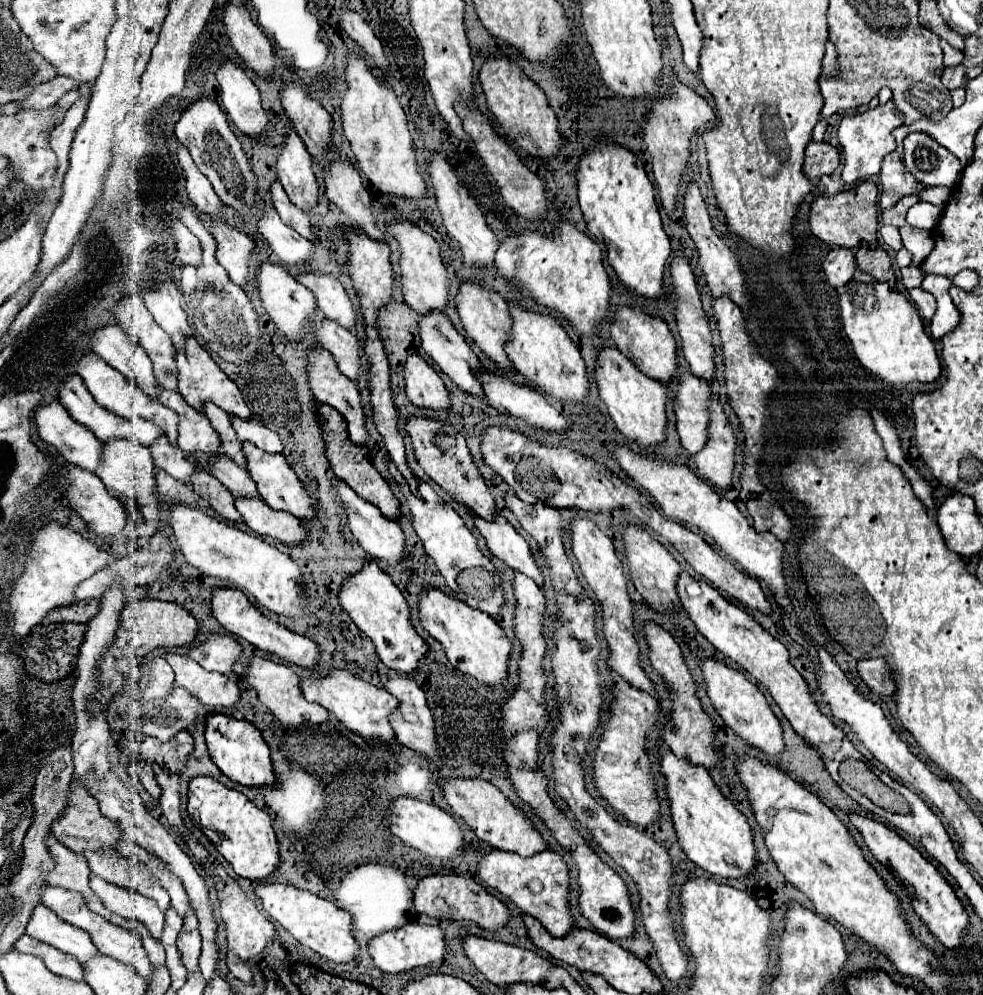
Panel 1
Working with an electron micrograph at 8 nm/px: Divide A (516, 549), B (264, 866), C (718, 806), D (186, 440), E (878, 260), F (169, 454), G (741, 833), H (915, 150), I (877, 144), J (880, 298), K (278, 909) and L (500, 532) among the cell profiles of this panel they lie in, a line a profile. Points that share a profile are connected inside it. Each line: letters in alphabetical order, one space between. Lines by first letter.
A L
B
C G
D
E
F
H
I
J
K

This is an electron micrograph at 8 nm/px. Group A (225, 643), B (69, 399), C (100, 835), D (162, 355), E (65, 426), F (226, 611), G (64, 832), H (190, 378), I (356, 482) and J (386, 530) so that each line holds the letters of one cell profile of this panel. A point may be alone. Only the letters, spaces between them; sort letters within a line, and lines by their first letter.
A
B
C G
D
E
F
H
I
J

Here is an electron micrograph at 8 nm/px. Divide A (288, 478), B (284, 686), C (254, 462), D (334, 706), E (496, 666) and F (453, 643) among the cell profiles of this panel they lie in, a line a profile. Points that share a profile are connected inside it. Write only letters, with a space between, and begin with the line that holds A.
A C
B
D
E F

